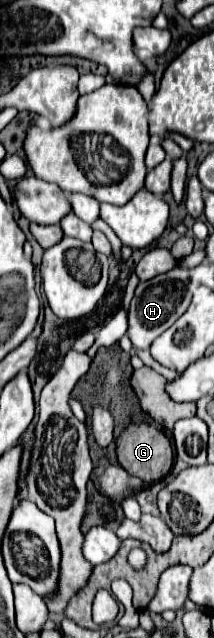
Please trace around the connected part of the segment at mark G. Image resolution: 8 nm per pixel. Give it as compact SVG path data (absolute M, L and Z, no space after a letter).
M133 423L133 425L125 427L121 431L121 435L115 439L115 453L117 453L119 465L129 475L135 475L145 483L161 481L163 477L167 477L171 467L173 467L173 461L175 461L173 447L171 447L167 435L161 429L157 429L153 425L147 425L147 423L139 423L139 425Z

